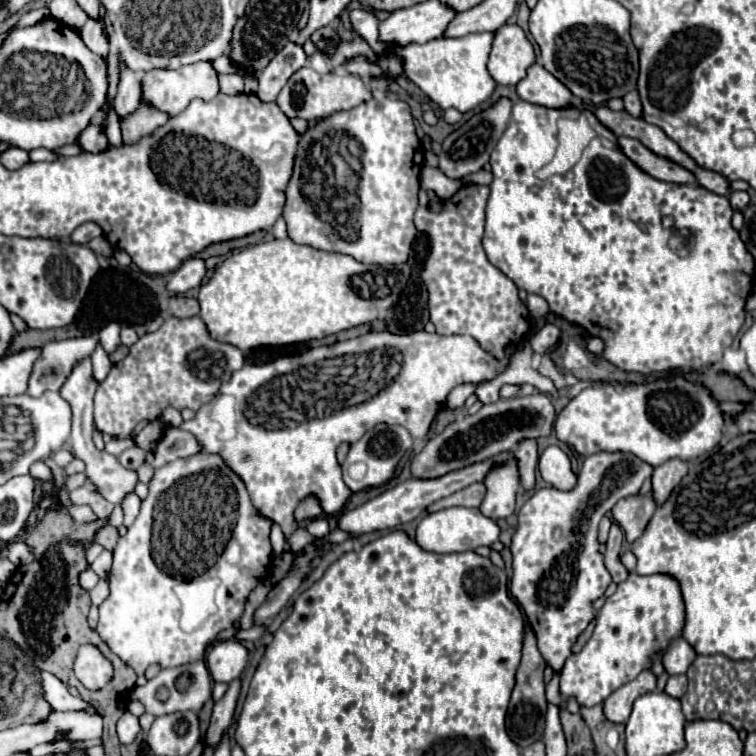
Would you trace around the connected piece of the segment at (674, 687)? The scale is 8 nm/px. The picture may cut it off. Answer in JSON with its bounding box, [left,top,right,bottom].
[666,675,688,697]

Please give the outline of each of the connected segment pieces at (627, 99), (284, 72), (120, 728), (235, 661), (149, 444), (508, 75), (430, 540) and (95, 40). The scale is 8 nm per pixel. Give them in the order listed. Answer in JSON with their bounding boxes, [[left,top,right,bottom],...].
[[624,91,642,117],[258,41,306,101],[116,713,140,743],[206,639,248,683],[136,421,166,449],[488,25,534,85],[416,507,500,553],[80,6,108,57]]

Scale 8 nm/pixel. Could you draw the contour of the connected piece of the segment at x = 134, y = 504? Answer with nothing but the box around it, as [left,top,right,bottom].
[122,493,140,527]

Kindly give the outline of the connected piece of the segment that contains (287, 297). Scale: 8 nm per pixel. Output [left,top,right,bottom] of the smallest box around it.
[198,239,410,351]

